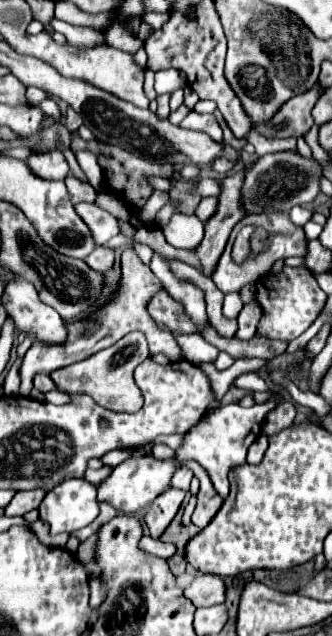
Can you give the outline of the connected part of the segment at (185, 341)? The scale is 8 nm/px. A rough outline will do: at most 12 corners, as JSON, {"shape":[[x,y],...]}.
{"shape":[[173,334],[189,362],[215,362],[201,334]]}

